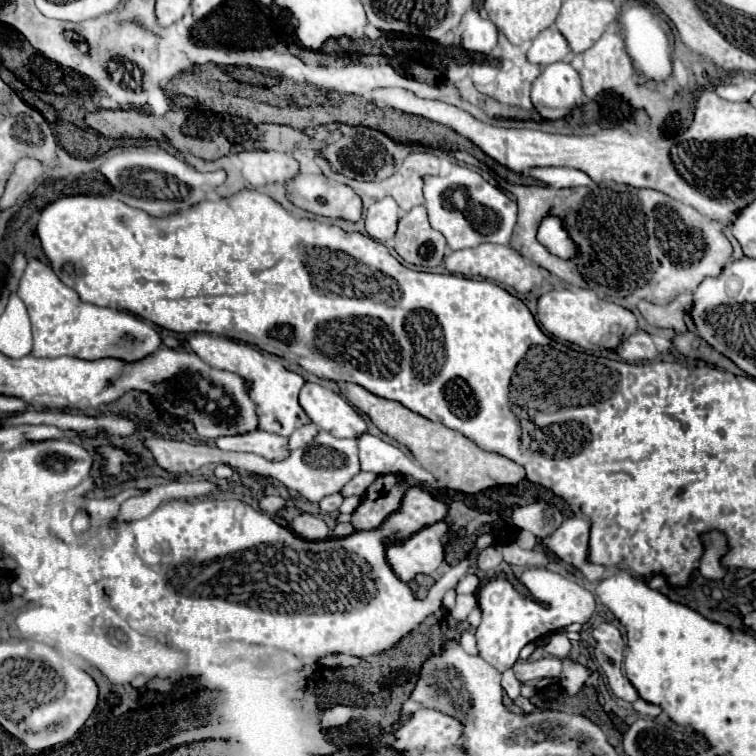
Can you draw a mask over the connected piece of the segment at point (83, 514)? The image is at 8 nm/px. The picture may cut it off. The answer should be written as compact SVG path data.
M77 511L75 517L73 517L73 531L75 533L83 533L91 527L91 519L89 519L89 513L87 511Z

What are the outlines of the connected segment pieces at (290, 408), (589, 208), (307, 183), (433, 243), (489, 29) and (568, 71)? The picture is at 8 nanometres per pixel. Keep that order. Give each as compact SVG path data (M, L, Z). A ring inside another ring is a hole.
M193 333L187 337L185 345L189 345L189 349L195 351L211 367L235 371L235 373L243 375L245 379L253 381L251 397L255 399L255 403L259 407L259 423L261 423L263 431L271 431L271 433L289 437L291 431L295 431L295 427L309 423L305 411L299 407L299 401L297 401L299 387L303 387L303 383L305 383L305 379L301 375L287 371L281 363L273 361L269 355L263 355L263 353L251 349L251 345L229 339L229 337L219 337L219 335L209 335L209 333Z
M493 174L498 186L505 191L511 191L517 197L517 205L519 205L519 219L511 237L511 247L519 251L525 259L557 275L567 285L591 289L603 299L635 295L649 303L661 303L661 305L671 303L683 293L695 291L695 287L705 277L719 275L719 271L723 269L723 263L729 263L731 259L733 247L715 221L707 219L691 205L673 201L661 191L637 189L637 187L619 185L613 181L591 183L587 187L575 187L575 189L553 189L553 187L539 187L539 185L515 185ZM547 211L559 211L559 215L567 219L567 229L571 231L571 237L575 239L575 243L579 243L579 249L583 251L579 259L571 259L571 261L555 259L555 255L547 255L547 249L535 239L535 227L539 225L539 219L543 219Z
M295 175L287 183L287 199L295 207L321 217L341 217L353 223L361 217L359 195L325 175Z
M423 205L413 207L399 219L395 233L395 251L411 265L437 267L445 255L445 239L429 225Z
M475 9L463 15L459 31L461 31L461 47L467 51L477 51L487 55L497 45L499 37L497 27L489 19L481 19L481 15Z
M565 61L547 65L533 81L531 101L543 119L565 117L583 101L579 73Z

